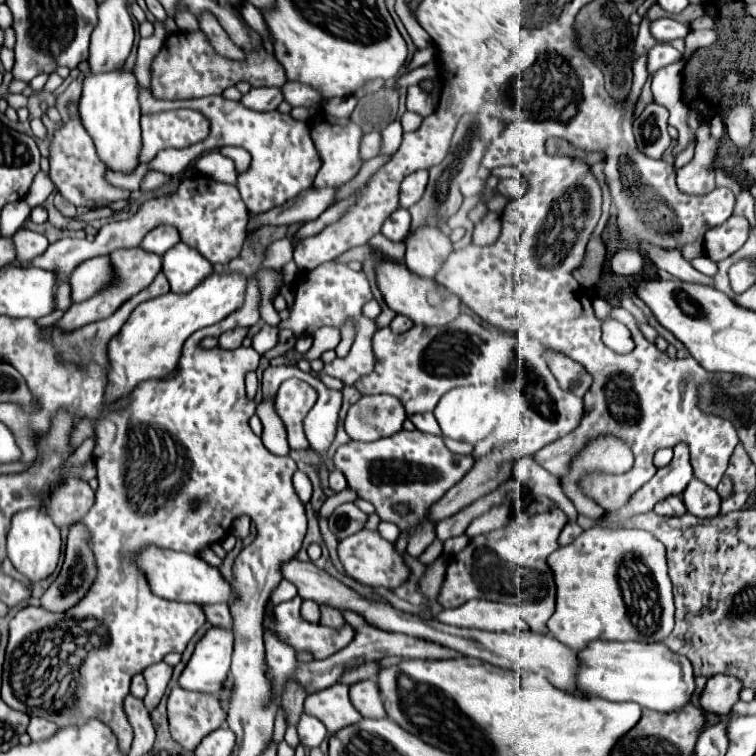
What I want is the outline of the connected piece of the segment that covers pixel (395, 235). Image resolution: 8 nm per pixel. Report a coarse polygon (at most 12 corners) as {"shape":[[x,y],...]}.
{"shape":[[397,209],[381,227],[391,241],[403,241],[411,229],[407,209]]}

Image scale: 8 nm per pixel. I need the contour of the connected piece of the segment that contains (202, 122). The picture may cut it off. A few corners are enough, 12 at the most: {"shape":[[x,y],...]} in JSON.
{"shape":[[189,109],[142,115],[143,163],[209,135]]}

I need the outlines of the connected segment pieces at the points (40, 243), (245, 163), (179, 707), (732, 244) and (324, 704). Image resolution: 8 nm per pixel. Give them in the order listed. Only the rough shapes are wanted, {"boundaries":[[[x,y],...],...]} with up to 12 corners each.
{"boundaries":[[[17,229],[13,239],[17,261],[35,259],[49,247],[43,235]],[[239,147],[219,149],[231,157],[239,171],[245,171],[251,163],[251,155]],[[175,687],[167,699],[173,741],[193,751],[223,725],[217,695]],[[733,215],[705,233],[705,255],[719,263],[749,235],[749,221]],[[341,683],[309,695],[305,713],[329,733],[353,725],[361,713]]]}

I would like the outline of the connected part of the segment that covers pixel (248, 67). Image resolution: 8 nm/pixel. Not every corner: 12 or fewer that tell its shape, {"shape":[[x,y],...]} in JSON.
{"shape":[[201,29],[171,33],[151,63],[155,99],[221,95],[239,81],[281,87],[265,47],[217,55]]}

